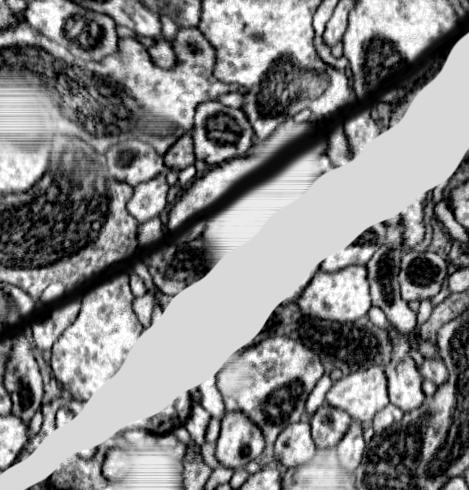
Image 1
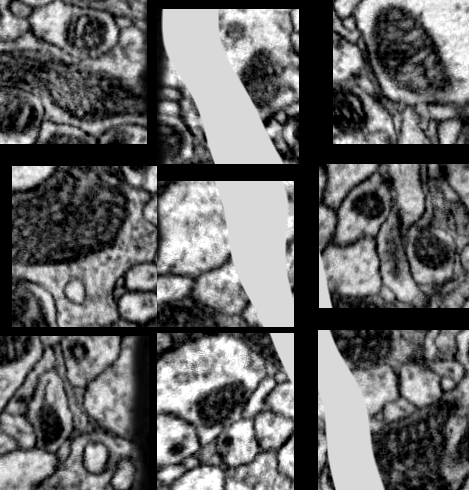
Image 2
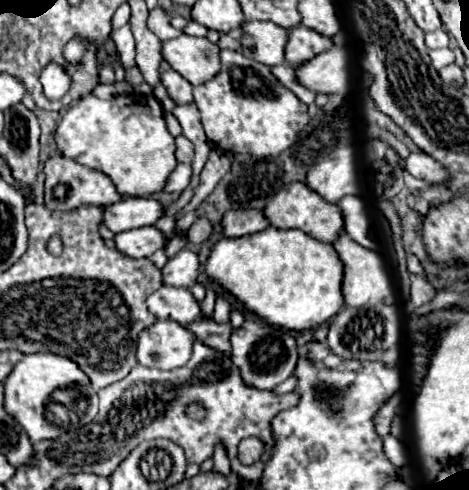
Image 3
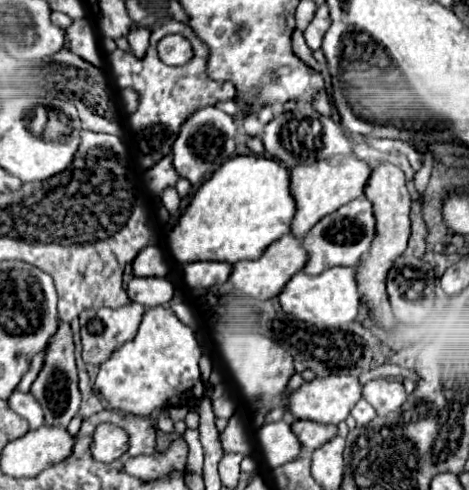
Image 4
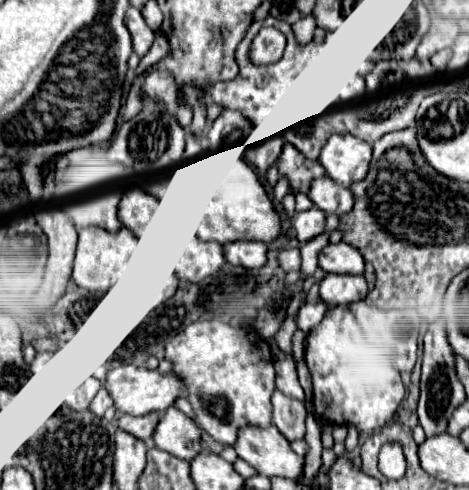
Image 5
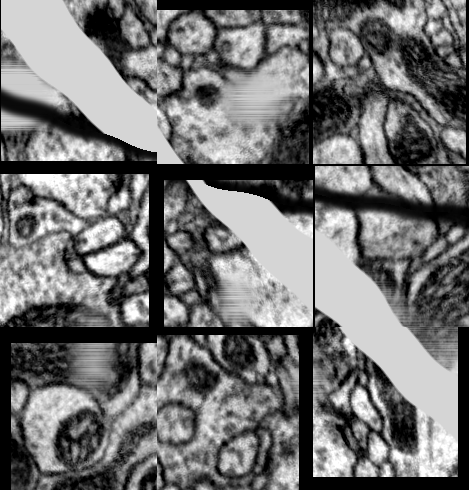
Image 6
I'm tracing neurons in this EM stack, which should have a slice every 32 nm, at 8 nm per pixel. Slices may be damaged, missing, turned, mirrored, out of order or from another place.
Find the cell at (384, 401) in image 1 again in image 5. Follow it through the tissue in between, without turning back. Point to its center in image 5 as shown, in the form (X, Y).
(138, 392)

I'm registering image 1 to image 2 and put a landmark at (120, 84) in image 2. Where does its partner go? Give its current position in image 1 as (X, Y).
(122, 97)

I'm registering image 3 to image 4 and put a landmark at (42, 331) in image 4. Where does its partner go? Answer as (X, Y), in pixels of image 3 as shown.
(8, 201)

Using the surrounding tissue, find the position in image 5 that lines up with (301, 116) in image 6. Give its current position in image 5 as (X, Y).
(143, 350)

